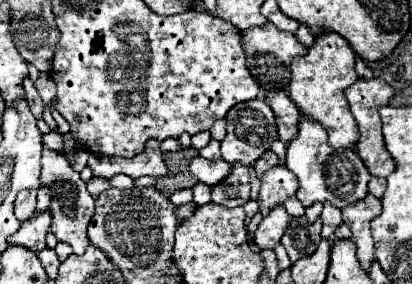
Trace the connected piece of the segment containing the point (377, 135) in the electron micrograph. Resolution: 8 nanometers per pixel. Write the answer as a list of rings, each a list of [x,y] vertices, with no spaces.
[[[359,79],[357,83],[353,83],[349,89],[345,89],[345,95],[347,95],[347,101],[349,101],[349,107],[351,107],[351,113],[353,117],[357,119],[357,125],[359,125],[359,143],[355,147],[357,155],[363,159],[365,167],[369,169],[371,175],[375,177],[387,177],[389,173],[395,171],[395,159],[389,155],[385,143],[383,143],[383,133],[381,133],[381,117],[379,117],[379,107],[387,105],[389,99],[395,95],[395,89],[385,83],[383,79]]]

